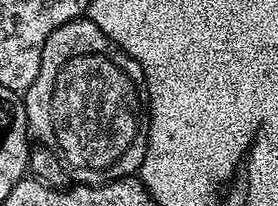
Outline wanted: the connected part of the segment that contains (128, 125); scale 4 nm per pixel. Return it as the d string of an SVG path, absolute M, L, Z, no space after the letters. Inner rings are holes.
M87 17L75 19L54 29L54 33L46 37L46 45L42 49L42 65L38 65L38 77L34 77L34 85L30 85L27 91L23 92L22 98L31 134L35 138L37 135L40 138L37 140L60 158L65 168L70 169L71 178L77 184L103 185L116 179L135 176L139 172L148 148L148 85L144 82L144 70L138 65L138 61L134 61L134 57L130 57L119 45L110 41L110 37L106 37L106 33L102 33L102 29L98 29L98 25L94 25L91 19Z

